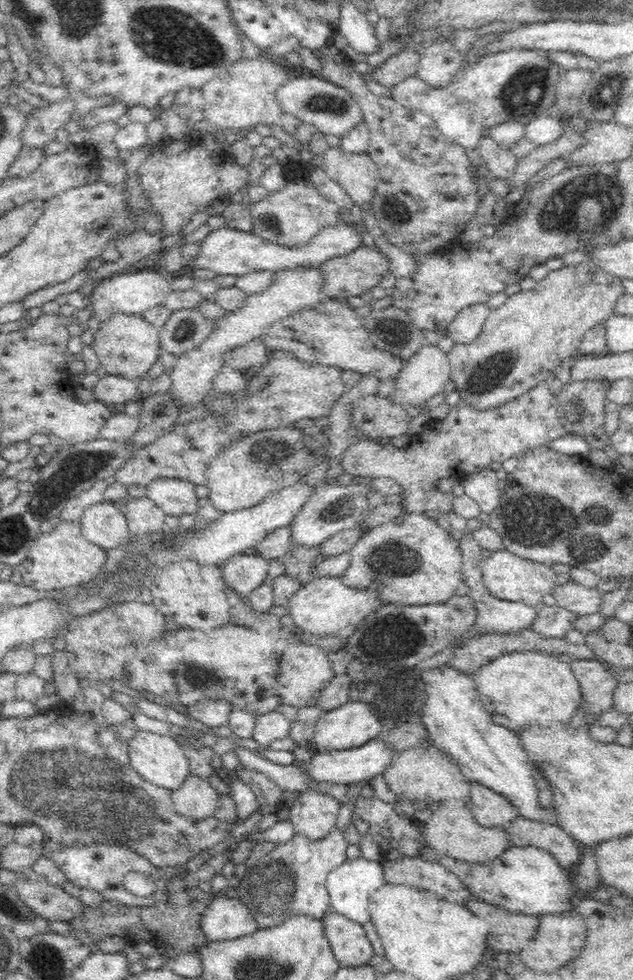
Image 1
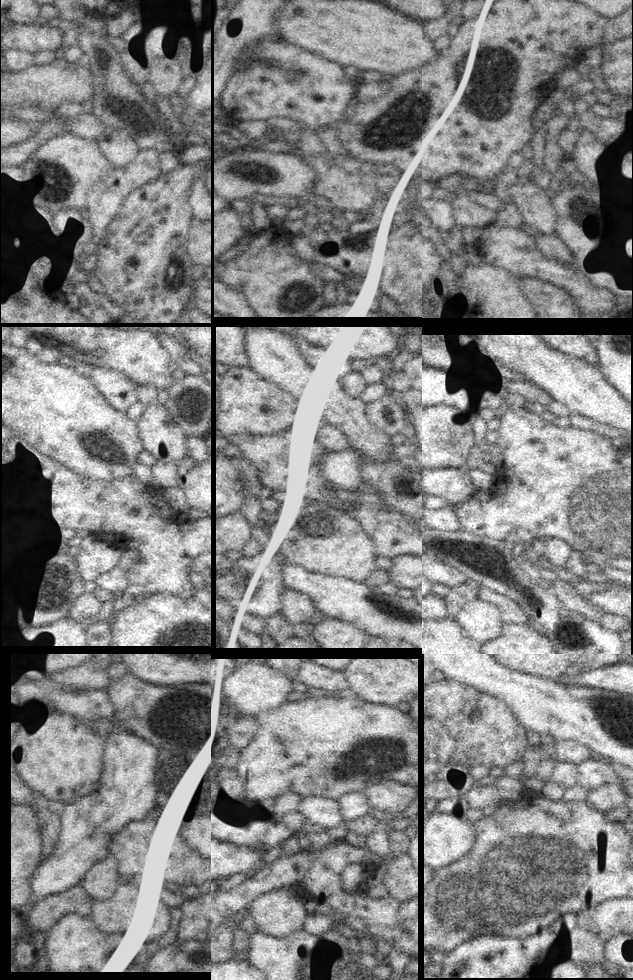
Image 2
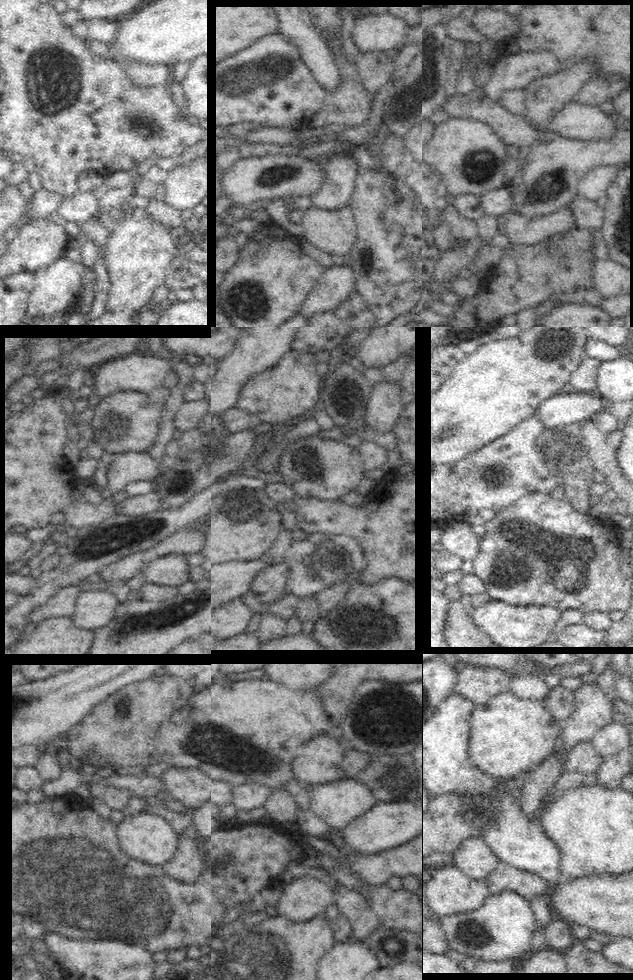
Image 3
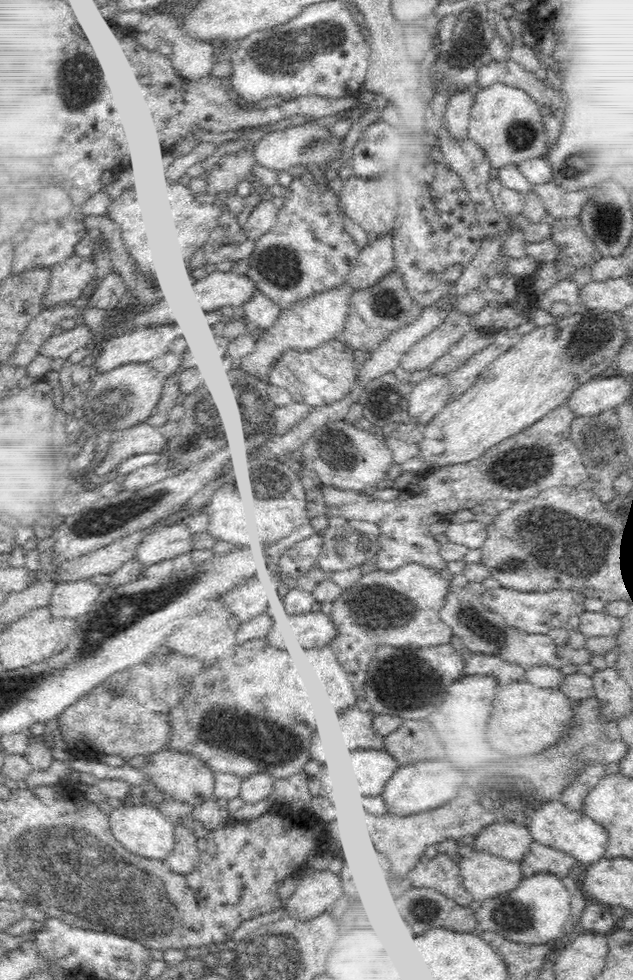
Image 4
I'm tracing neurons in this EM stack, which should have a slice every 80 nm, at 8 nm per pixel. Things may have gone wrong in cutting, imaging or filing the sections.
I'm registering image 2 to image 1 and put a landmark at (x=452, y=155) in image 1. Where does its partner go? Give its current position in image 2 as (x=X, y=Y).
(x=114, y=230)

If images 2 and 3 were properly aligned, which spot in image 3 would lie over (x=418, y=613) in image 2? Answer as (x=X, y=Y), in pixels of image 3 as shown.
(x=169, y=610)

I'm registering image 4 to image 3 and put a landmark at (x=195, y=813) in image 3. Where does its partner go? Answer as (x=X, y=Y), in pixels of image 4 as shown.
(x=198, y=804)

